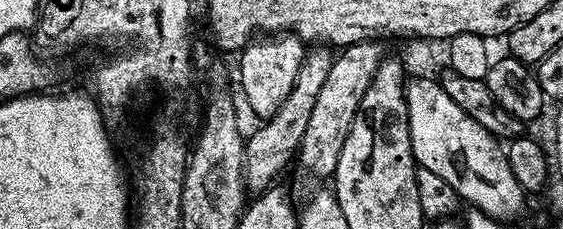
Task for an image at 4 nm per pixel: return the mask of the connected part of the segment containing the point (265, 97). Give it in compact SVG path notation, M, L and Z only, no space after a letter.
M272 33L267 37L253 38L252 42L239 52L240 87L248 98L248 107L260 118L267 121L272 118L286 97L290 97L290 89L294 89L294 81L298 77L298 69L306 54L306 44L297 35L291 33Z

